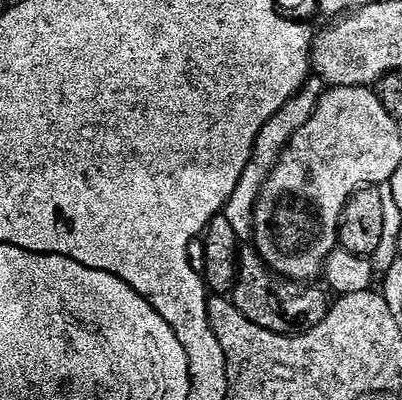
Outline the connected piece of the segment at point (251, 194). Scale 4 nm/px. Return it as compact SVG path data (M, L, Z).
M311 76L307 78L306 83L300 88L300 92L296 92L296 96L292 96L292 100L288 100L288 104L284 104L284 108L280 108L280 112L276 112L276 116L272 116L272 120L268 120L264 124L264 128L260 128L260 136L256 136L256 144L250 153L248 160L248 168L244 168L244 176L242 177L243 185L246 185L241 195L242 202L240 204L240 216L238 215L238 227L241 233L249 233L254 224L254 204L258 201L258 194L265 184L266 178L271 170L278 163L278 158L286 150L286 146L292 140L292 136L296 136L296 132L300 132L300 128L304 128L304 124L308 124L308 120L312 120L312 112L316 112L316 104L324 93L324 83L321 78Z

